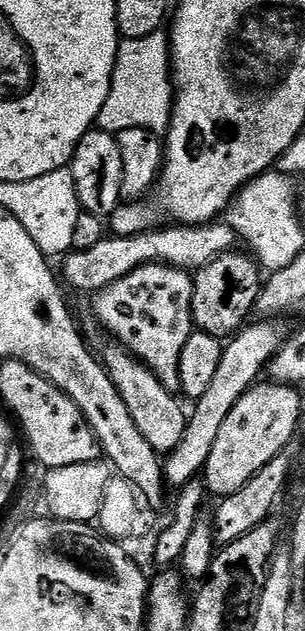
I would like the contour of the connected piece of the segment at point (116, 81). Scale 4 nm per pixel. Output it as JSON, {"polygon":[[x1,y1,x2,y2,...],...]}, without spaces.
{"polygon":[[160,30,145,38,123,40,111,75,109,96,101,106,98,127,104,132,144,128,156,134,166,133,171,124,171,106,175,102,171,79,171,41,166,31]]}

